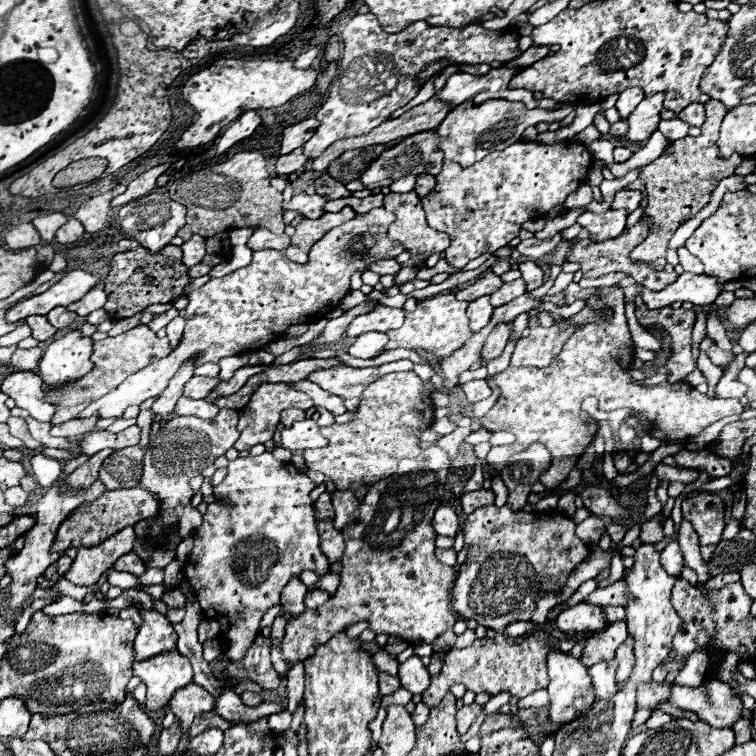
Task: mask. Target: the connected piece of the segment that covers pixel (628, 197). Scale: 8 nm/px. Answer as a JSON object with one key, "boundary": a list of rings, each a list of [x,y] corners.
{"boundary":[[[619,190],[613,198],[611,208],[613,210],[623,208],[623,210],[627,210],[627,214],[631,214],[639,206],[639,202],[641,202],[641,192],[639,190]]]}

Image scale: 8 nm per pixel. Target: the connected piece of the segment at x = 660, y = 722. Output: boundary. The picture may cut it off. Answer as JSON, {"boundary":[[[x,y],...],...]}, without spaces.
{"boundary":[[[655,710],[646,721],[646,727],[648,729],[659,730],[661,726],[664,726],[665,723],[668,723],[671,719],[674,719],[671,715],[668,715],[660,710]]]}

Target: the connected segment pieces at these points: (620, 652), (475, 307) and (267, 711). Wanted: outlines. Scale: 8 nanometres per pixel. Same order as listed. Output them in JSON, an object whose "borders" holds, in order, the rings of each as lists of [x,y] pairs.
{"borders":[[[[627,638],[627,640],[617,648],[615,660],[619,662],[615,680],[617,680],[617,682],[623,682],[623,680],[629,678],[631,668],[633,668],[633,660],[635,660],[635,658],[633,658],[633,640],[631,640],[631,638]]],[[[481,296],[477,300],[473,300],[467,308],[467,316],[471,320],[471,330],[479,332],[481,328],[485,328],[491,320],[493,314],[493,306],[489,304],[489,296]]],[[[225,686],[223,694],[215,702],[215,712],[219,716],[223,716],[225,720],[233,720],[233,724],[255,722],[263,716],[271,716],[271,714],[277,714],[281,710],[283,710],[283,706],[279,702],[261,702],[259,706],[249,708],[249,706],[241,704],[241,698],[229,686]]]]}

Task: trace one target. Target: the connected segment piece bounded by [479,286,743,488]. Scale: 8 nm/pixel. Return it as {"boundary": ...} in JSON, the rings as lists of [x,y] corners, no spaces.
{"boundary":[[[617,286],[599,287],[599,294],[589,298],[587,303],[595,310],[609,308],[613,312],[613,320],[579,326],[563,346],[561,354],[557,354],[547,368],[511,368],[491,378],[491,382],[499,388],[499,398],[479,422],[489,432],[507,430],[517,438],[505,448],[491,448],[491,452],[487,454],[487,466],[491,466],[491,470],[501,472],[509,456],[523,452],[535,442],[541,442],[553,454],[553,464],[549,464],[549,468],[541,474],[541,482],[547,488],[561,484],[597,434],[597,420],[581,408],[581,402],[587,396],[595,396],[599,400],[599,410],[603,412],[629,408],[631,416],[639,420],[641,428],[647,434],[655,436],[653,430],[663,430],[663,436],[655,436],[661,442],[695,438],[709,424],[729,414],[739,416],[743,412],[739,400],[709,398],[707,394],[697,392],[687,382],[661,386],[633,384],[629,374],[633,364],[633,340],[625,318],[621,290]]]}

